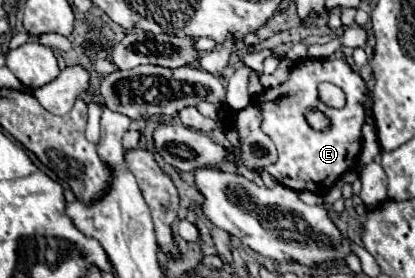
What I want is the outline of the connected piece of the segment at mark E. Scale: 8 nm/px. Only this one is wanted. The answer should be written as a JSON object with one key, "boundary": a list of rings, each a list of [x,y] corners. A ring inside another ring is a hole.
{"boundary":[[[344,57],[330,59],[300,59],[290,69],[290,75],[284,83],[270,87],[252,99],[262,113],[262,131],[272,139],[278,149],[278,161],[264,167],[278,183],[294,191],[312,191],[316,195],[326,195],[334,183],[348,171],[354,171],[358,165],[358,155],[362,151],[362,125],[364,125],[364,79],[354,71],[352,63]],[[322,81],[338,85],[346,93],[346,105],[342,109],[332,109],[324,105],[314,91]],[[316,107],[332,119],[328,131],[314,131],[304,119],[304,111]]]}

